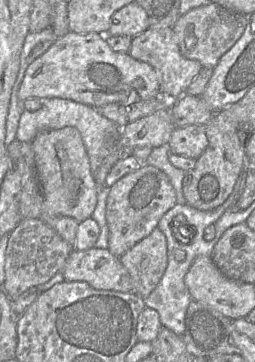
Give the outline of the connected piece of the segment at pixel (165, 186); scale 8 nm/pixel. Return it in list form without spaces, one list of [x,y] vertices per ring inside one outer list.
[[[144,164],[139,170],[122,177],[109,189],[106,204],[110,253],[120,258],[158,228],[160,219],[176,204],[174,187],[169,177],[160,169]]]

